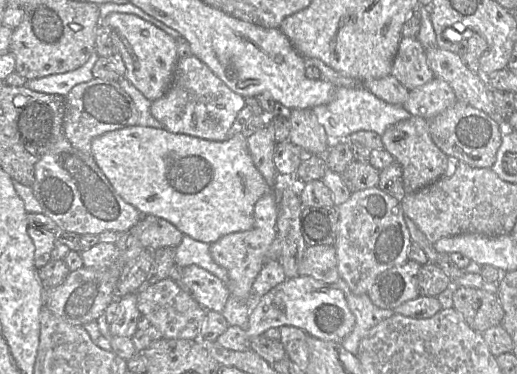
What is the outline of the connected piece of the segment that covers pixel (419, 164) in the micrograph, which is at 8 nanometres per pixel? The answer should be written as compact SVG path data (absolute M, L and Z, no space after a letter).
M411 116L406 120L397 122L385 130L381 139L383 147L402 167L403 186L406 194L416 192L444 177L448 156L433 142L426 119Z

